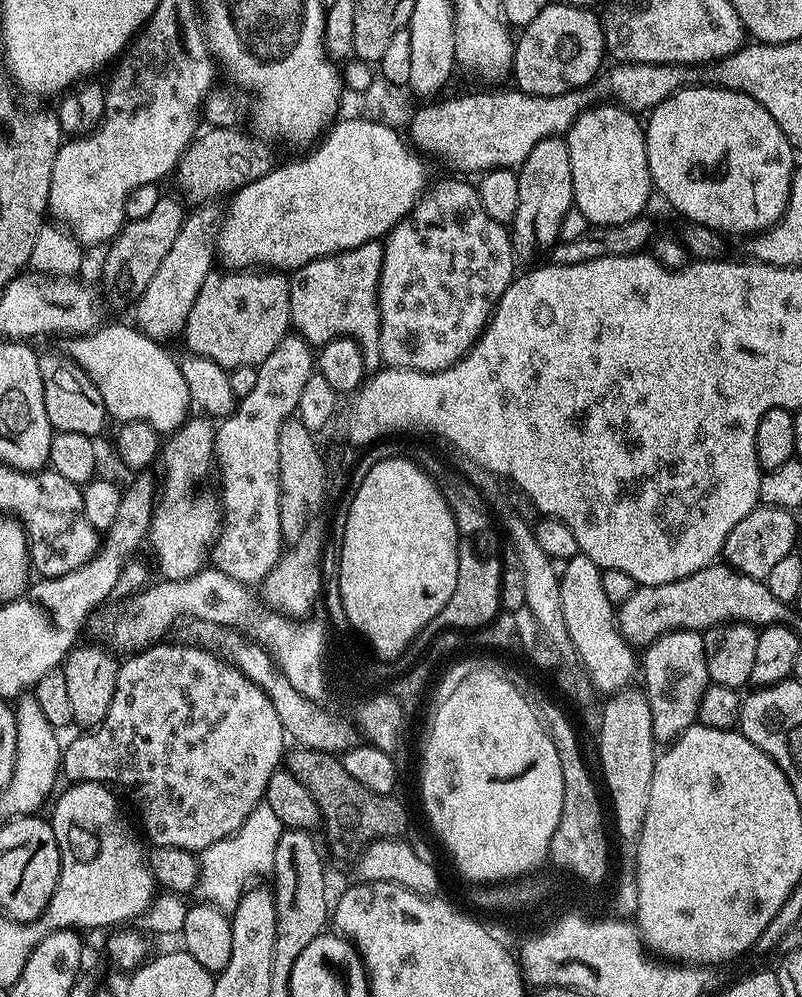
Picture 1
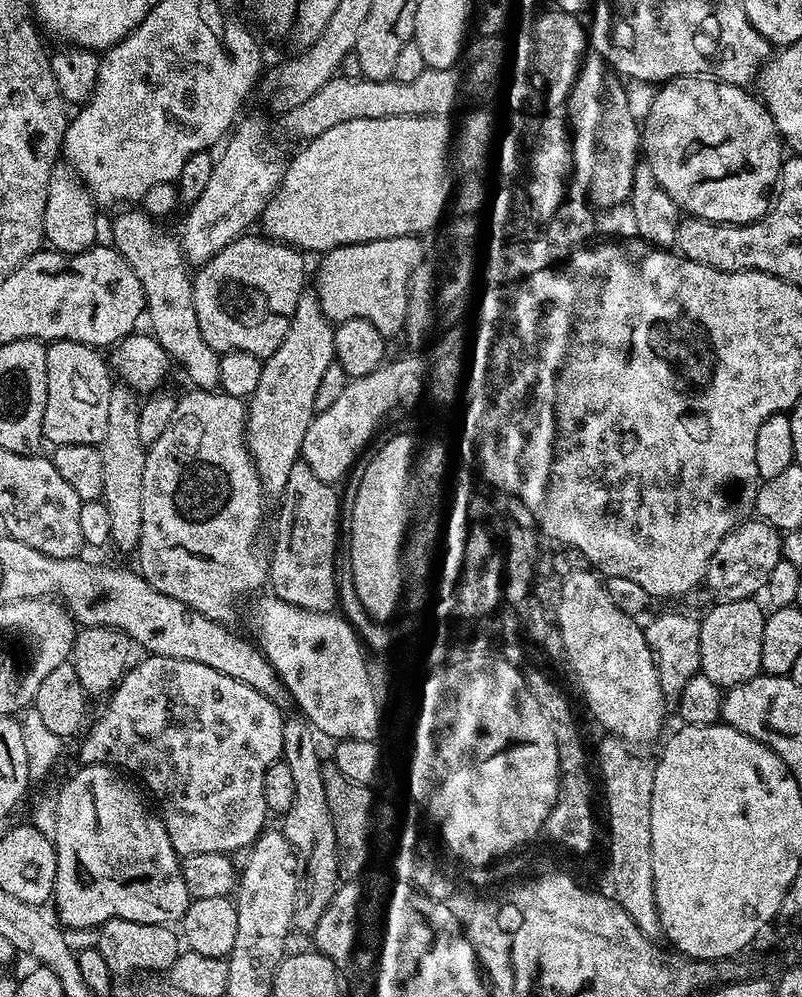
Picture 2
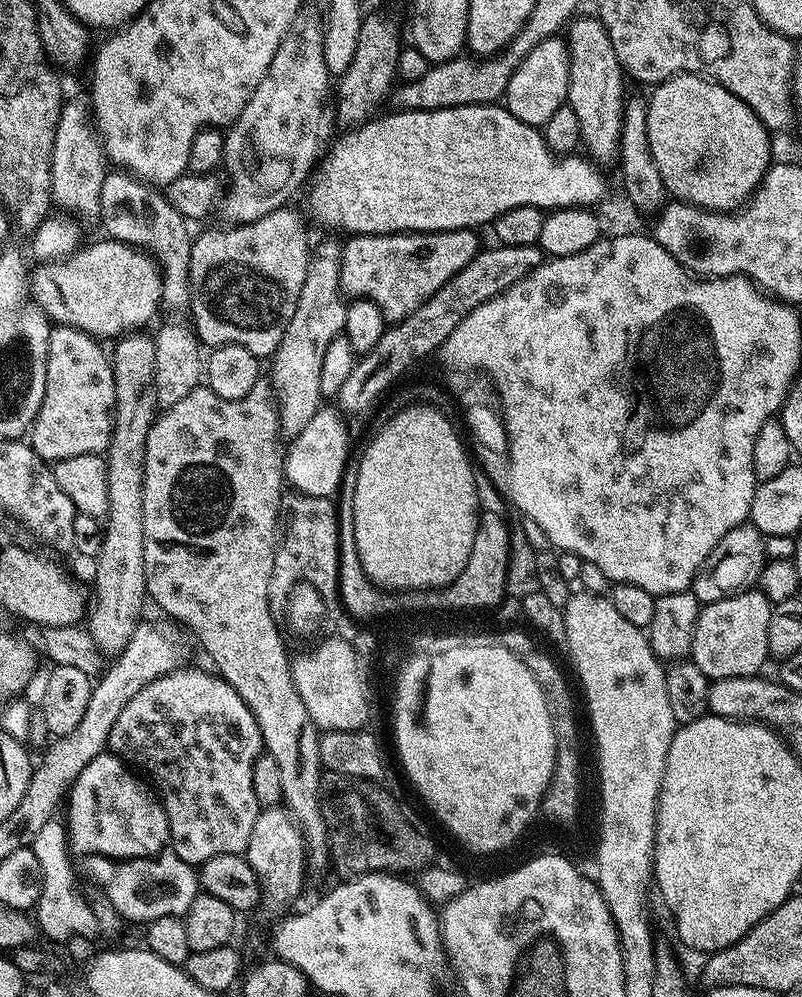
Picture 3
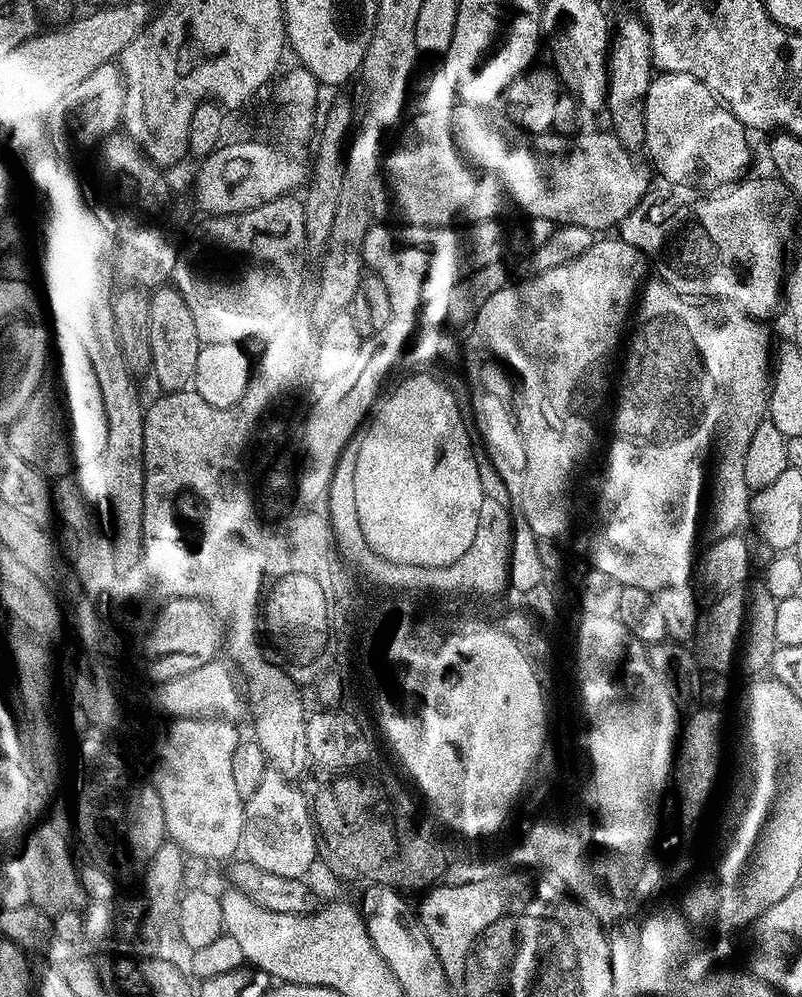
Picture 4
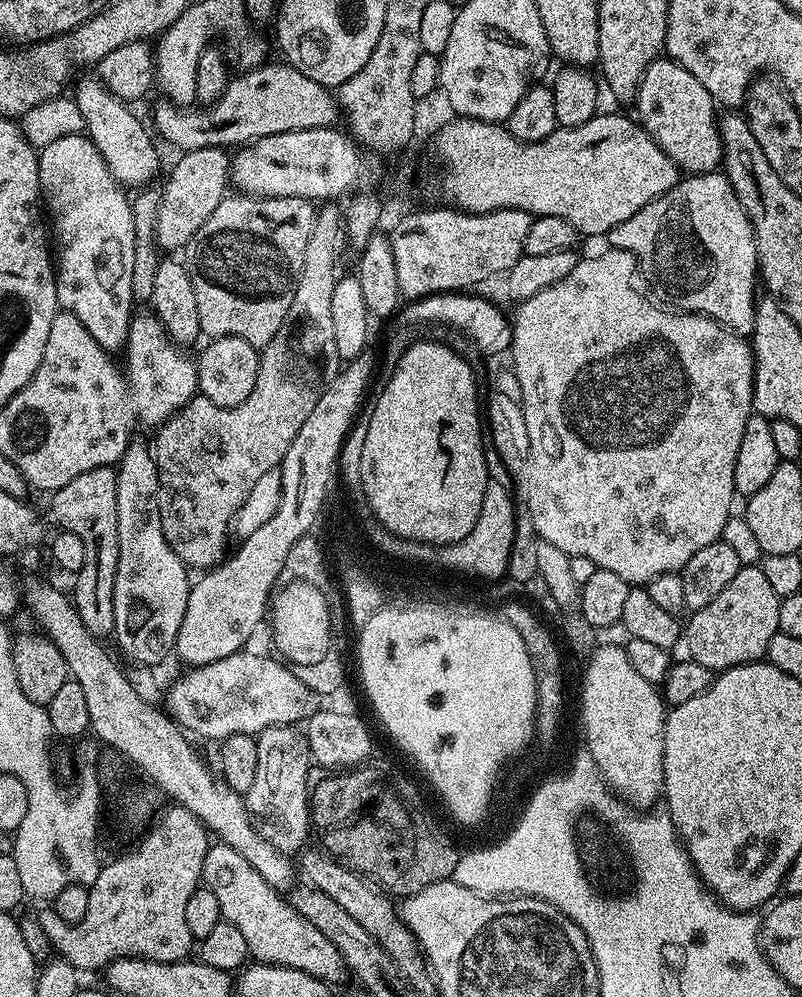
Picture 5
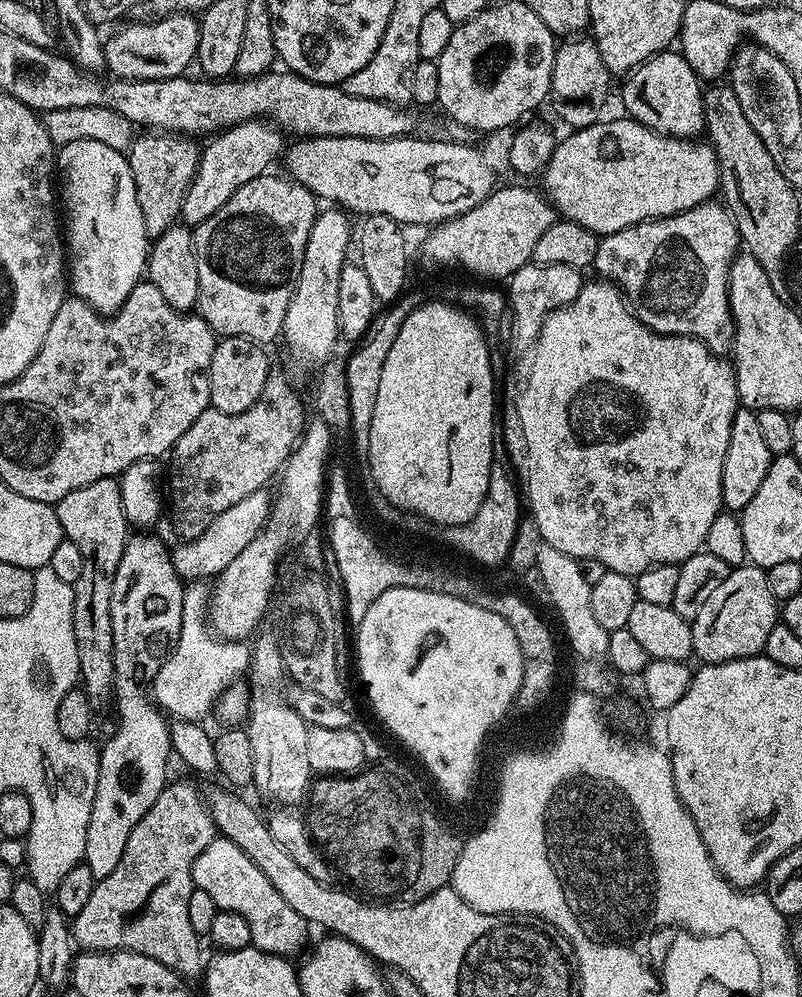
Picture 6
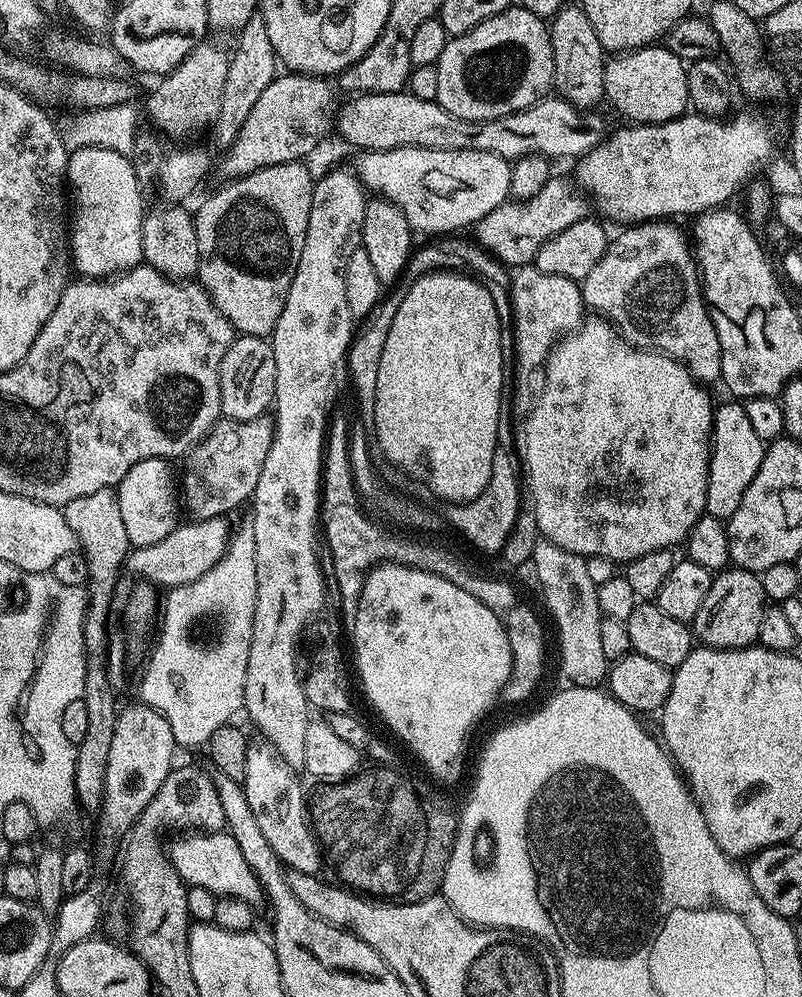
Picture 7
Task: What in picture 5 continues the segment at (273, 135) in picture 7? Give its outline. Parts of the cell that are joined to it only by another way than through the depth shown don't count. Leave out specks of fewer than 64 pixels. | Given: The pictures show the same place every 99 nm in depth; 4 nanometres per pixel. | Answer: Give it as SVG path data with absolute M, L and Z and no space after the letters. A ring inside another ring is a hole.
M222 148L190 150L179 157L168 181L162 184L156 219L156 243L161 249L187 249L190 238L202 230L210 214L222 203L230 188L230 156Z

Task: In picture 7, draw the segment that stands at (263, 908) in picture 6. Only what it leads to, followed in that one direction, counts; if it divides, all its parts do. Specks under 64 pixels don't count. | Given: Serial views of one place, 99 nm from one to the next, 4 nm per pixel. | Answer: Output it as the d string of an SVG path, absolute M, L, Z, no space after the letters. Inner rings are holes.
M228 831L201 832L180 834L176 841L167 845L166 851L172 861L174 870L188 886L202 886L202 890L210 890L217 896L238 898L253 906L265 903L264 888L250 866L246 866L246 858L242 858L242 850L238 850L238 842Z

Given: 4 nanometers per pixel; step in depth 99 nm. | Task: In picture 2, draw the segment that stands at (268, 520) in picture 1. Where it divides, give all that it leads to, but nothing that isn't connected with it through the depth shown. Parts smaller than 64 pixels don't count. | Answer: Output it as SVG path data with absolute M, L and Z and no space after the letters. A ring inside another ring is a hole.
M306 290L298 298L298 306L294 310L294 318L290 322L290 330L286 330L286 338L282 338L282 346L274 350L274 354L262 363L262 378L258 382L258 390L246 404L244 422L244 438L248 453L256 463L260 475L260 485L269 497L278 498L284 493L286 478L290 478L290 470L301 459L301 448L306 430L309 430L312 419L317 414L314 406L314 394L318 394L318 386L322 383L322 374L336 359L334 350L334 328L322 314L322 306L318 302L315 291Z

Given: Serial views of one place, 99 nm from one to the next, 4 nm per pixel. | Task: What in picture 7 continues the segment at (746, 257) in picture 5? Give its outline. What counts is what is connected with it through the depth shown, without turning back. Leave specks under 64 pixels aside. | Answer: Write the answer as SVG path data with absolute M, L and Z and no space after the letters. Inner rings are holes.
M641 222L625 227L620 233L611 237L606 254L602 256L598 262L598 266L594 266L594 270L590 270L590 274L586 274L584 280L579 281L580 293L584 299L585 309L592 308L597 317L603 318L620 333L620 336L627 344L634 348L642 348L646 352L661 352L663 356L669 356L688 367L688 372L701 385L712 386L720 380L720 367L722 366L722 350L718 346L718 330L714 330L714 322L708 316L708 304L704 301L704 286L700 282L700 270L696 267L696 257L694 255L693 245L690 243L689 237L680 228L675 228L672 222Z

